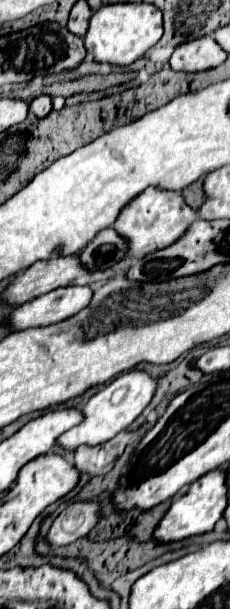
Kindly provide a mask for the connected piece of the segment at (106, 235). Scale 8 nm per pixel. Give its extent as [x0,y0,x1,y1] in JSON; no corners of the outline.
[79,227,129,271]

